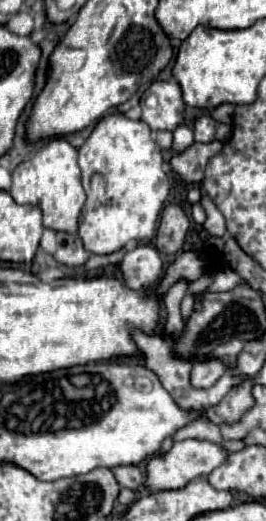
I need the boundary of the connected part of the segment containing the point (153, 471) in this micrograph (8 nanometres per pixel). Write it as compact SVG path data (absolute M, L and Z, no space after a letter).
M186 439L180 443L174 443L168 453L156 453L146 461L146 477L144 477L144 487L154 493L154 491L168 491L168 489L182 489L186 487L194 477L200 475L210 475L212 469L224 463L226 451L222 445L210 443L210 441L196 441L196 439Z

